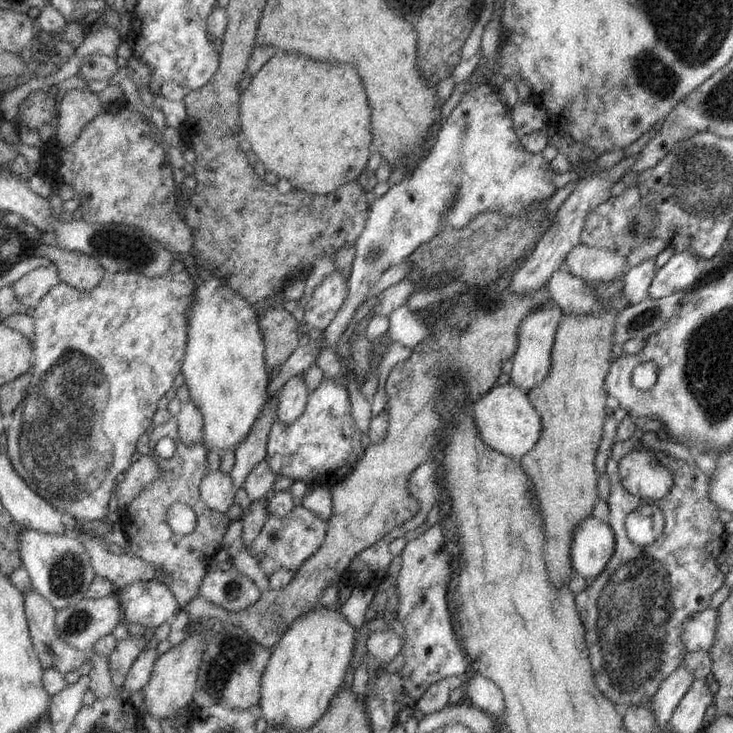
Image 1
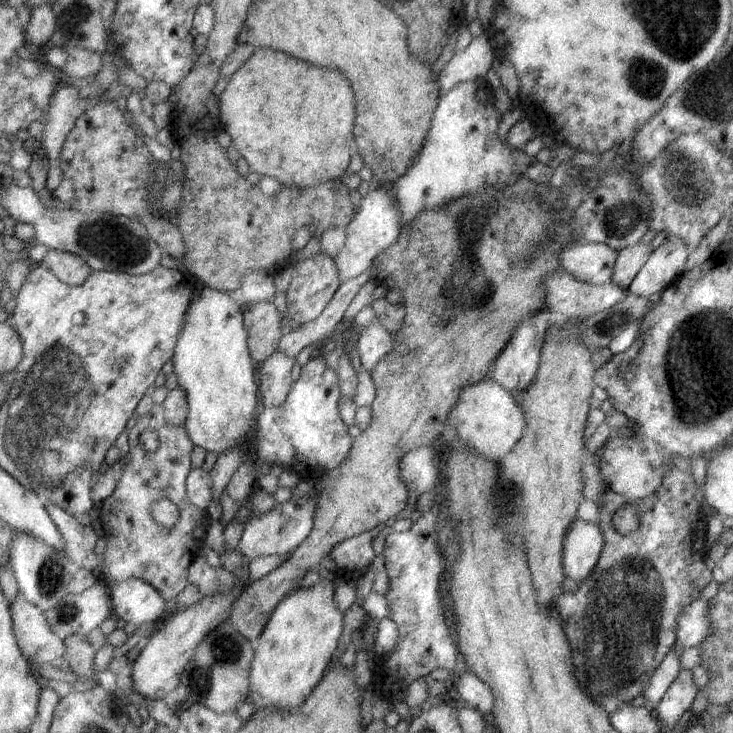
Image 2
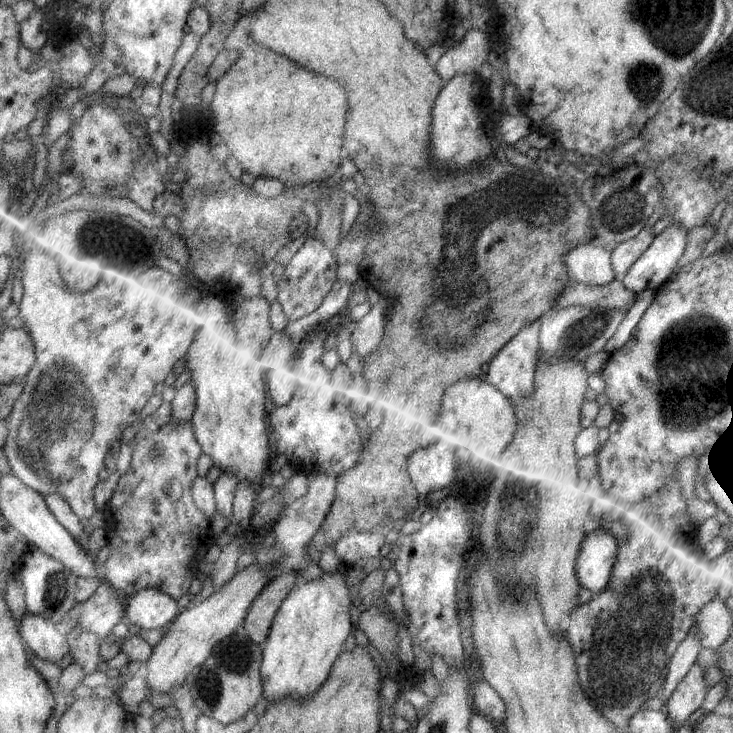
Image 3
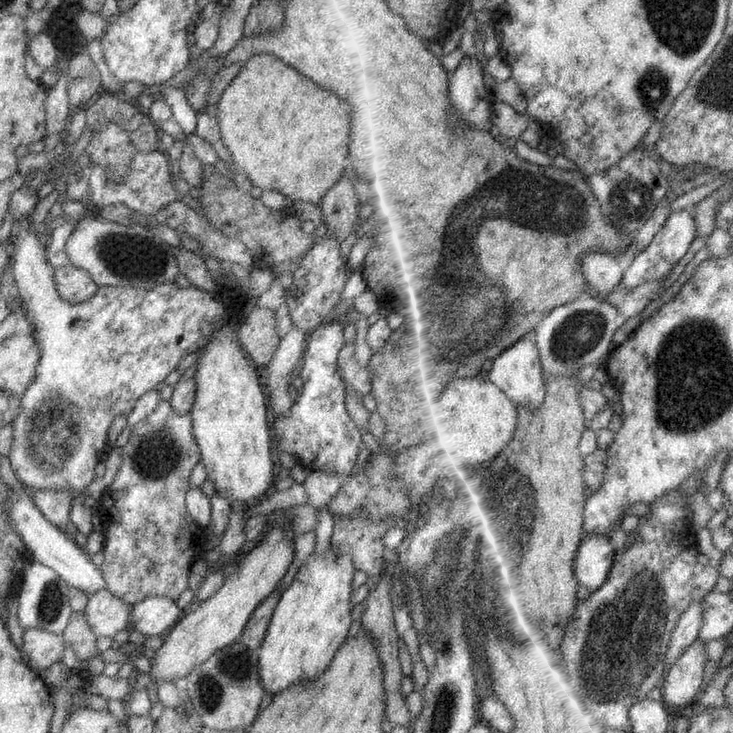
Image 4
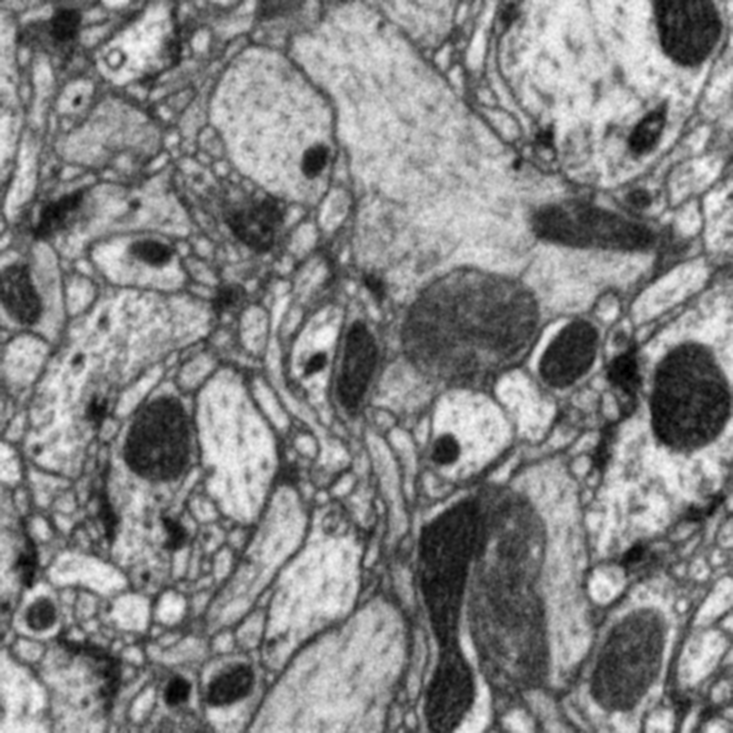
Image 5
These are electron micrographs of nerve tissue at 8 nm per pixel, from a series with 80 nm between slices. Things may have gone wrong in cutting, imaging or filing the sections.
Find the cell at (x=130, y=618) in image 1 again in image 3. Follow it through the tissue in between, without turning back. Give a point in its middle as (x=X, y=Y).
(x=146, y=609)

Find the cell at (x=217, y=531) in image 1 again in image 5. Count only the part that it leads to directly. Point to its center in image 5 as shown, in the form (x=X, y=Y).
(x=155, y=446)

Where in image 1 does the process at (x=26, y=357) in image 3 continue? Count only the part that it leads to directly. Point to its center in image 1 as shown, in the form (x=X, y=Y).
(x=0, y=355)

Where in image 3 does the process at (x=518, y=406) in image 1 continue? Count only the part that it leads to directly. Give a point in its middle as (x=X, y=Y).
(x=475, y=423)

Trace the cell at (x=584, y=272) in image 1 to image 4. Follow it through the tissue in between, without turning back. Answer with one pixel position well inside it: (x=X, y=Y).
(x=603, y=272)

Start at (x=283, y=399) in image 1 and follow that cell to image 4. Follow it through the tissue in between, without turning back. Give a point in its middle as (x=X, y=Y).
(x=290, y=349)

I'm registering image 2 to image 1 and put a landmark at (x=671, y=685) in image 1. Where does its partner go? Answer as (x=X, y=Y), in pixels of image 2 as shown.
(x=653, y=680)

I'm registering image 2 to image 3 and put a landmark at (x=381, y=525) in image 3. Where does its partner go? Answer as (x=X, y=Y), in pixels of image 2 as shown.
(x=375, y=522)

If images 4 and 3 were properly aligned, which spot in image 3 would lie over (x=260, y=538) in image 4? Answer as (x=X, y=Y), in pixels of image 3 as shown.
(x=264, y=534)

